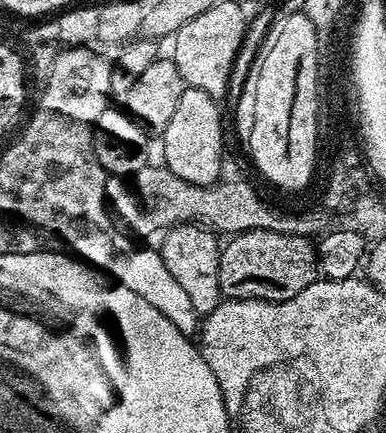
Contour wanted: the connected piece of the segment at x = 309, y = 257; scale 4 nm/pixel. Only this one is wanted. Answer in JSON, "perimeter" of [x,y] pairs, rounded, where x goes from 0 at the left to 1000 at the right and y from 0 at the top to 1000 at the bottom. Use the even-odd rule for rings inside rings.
{"perimeter":[[[645,531],[604,543],[588,559],[596,561],[573,570],[567,591],[570,665],[585,688],[733,697],[826,649],[819,568],[806,552],[702,531]]]}

